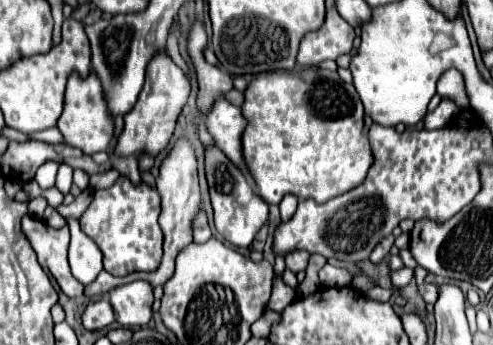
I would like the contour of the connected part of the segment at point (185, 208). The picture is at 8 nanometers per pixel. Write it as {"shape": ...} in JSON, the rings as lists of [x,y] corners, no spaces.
{"shape":[[[181,136],[175,142],[175,146],[169,150],[169,154],[163,158],[163,162],[159,166],[159,176],[155,178],[155,184],[157,184],[157,190],[161,194],[161,216],[159,216],[159,224],[161,224],[161,230],[165,234],[165,244],[163,244],[165,254],[163,254],[161,266],[155,272],[133,272],[133,274],[123,276],[123,278],[115,278],[109,272],[99,274],[91,284],[85,286],[85,296],[93,296],[93,294],[99,294],[99,292],[109,294],[111,288],[121,286],[121,284],[129,284],[129,282],[135,282],[135,280],[147,280],[147,282],[151,282],[151,286],[159,286],[159,284],[165,284],[173,276],[177,254],[187,244],[193,242],[191,222],[197,216],[199,202],[201,202],[201,198],[199,198],[199,176],[197,176],[197,156],[195,156],[195,150],[193,150],[191,142],[185,136]]]}

